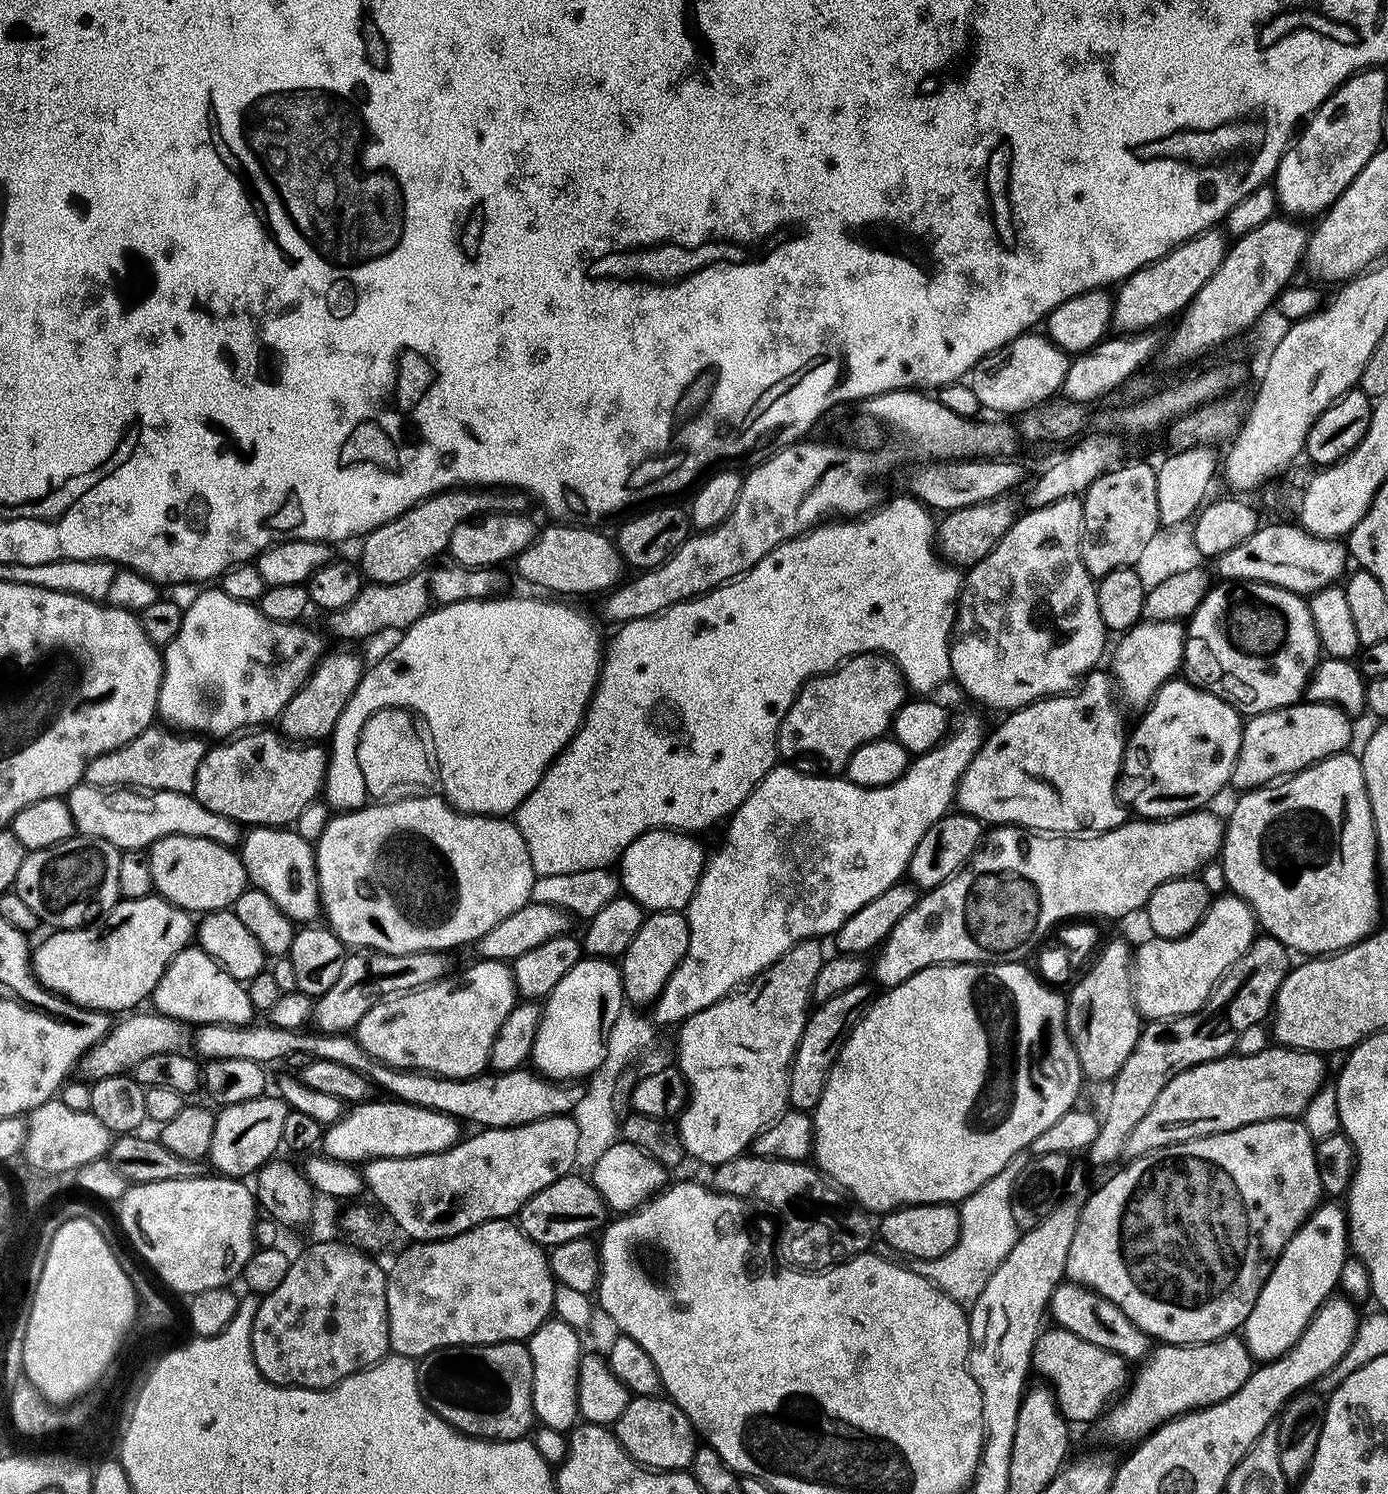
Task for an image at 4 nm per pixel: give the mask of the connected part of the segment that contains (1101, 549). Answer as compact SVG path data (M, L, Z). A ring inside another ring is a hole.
M1121 463L1102 473L1082 493L1082 499L1084 529L1080 553L1086 570L1093 578L1099 578L1119 568L1136 565L1145 545L1162 528L1156 468L1148 464Z

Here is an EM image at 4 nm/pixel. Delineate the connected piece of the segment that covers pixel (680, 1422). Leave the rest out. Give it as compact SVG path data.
M655 1394L629 1399L614 1425L616 1440L628 1452L628 1457L649 1470L678 1472L692 1467L698 1447L698 1433L690 1418L667 1398L659 1400Z

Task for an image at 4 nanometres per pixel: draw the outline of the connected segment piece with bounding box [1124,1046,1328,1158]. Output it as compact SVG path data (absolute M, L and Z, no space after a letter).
M1271 1047L1249 1056L1222 1056L1190 1070L1182 1070L1182 1074L1170 1078L1170 1082L1162 1086L1162 1094L1154 1098L1154 1106L1150 1106L1150 1110L1142 1114L1138 1126L1130 1130L1130 1138L1124 1143L1124 1156L1145 1156L1147 1152L1171 1144L1222 1134L1254 1122L1299 1117L1326 1083L1325 1057L1301 1048Z

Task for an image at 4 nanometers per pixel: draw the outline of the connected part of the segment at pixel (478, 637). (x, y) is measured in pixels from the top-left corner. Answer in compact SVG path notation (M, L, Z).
M508 596L505 600L497 598L485 598L482 600L463 600L457 604L445 604L439 608L427 612L418 622L414 622L409 628L403 629L400 641L373 666L363 673L353 696L346 702L330 735L332 748L328 752L328 773L324 775L323 799L328 799L336 807L336 810L356 810L361 807L362 801L362 774L358 770L358 758L356 758L356 733L365 725L366 718L370 718L376 711L383 708L395 708L398 702L412 704L413 708L425 710L427 713L453 712L456 716L444 716L434 723L436 735L436 748L438 749L438 770L440 771L440 786L442 796L451 804L457 812L466 812L469 817L482 816L507 817L515 813L521 802L538 786L538 782L546 774L546 770L556 760L556 756L574 738L576 731L588 713L588 703L592 700L592 692L596 689L596 683L600 681L600 665L602 663L602 640L600 644L600 632L596 624L580 608L572 604L563 604L560 598L544 598L548 600L531 600L528 596Z

